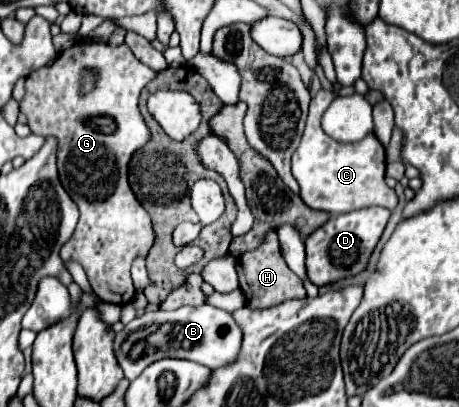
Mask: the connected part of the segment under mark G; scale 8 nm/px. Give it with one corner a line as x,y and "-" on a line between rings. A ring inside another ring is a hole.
76,40
74,46
62,50
62,54
54,60
54,64
44,66
32,72
26,78
26,96
20,104
20,112
28,118
28,126
32,134
38,136
54,136
58,140
58,176
68,192
68,196
80,208
80,220
72,234
72,238
62,246
62,260
76,260
88,274
88,282
96,296
104,302
126,304
134,296
134,284
130,278
130,266
136,256
146,256
154,242
154,230
148,212
136,200
128,184
128,162
130,156
150,140
148,126
142,120
138,110
138,96
142,88
156,76
156,70
148,68
130,52
126,44
110,46
100,42
84,42
-
84,70
94,70
96,80
94,88
88,94
82,94
82,74

